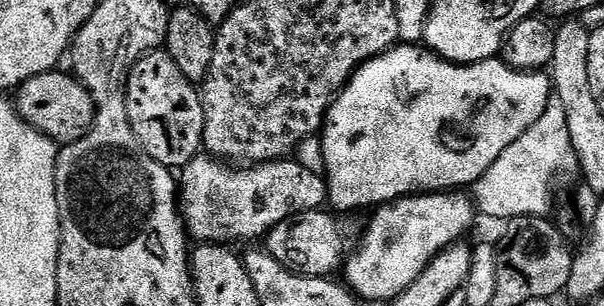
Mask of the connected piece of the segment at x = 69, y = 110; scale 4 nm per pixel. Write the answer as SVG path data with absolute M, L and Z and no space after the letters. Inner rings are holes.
M62 69L40 73L16 88L18 114L26 123L47 135L53 143L65 145L80 141L88 129L92 129L96 117L96 105L92 93L73 74L65 75Z

